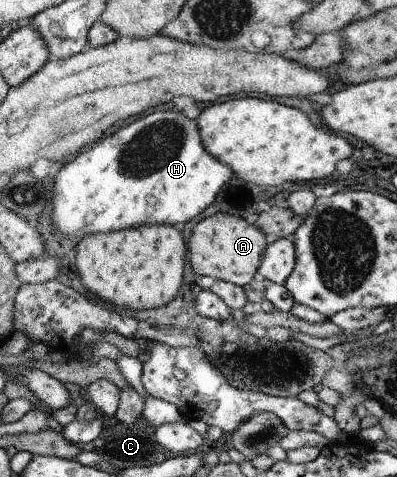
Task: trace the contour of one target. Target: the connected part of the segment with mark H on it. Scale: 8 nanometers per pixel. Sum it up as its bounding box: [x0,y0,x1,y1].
[50,109,234,239]

